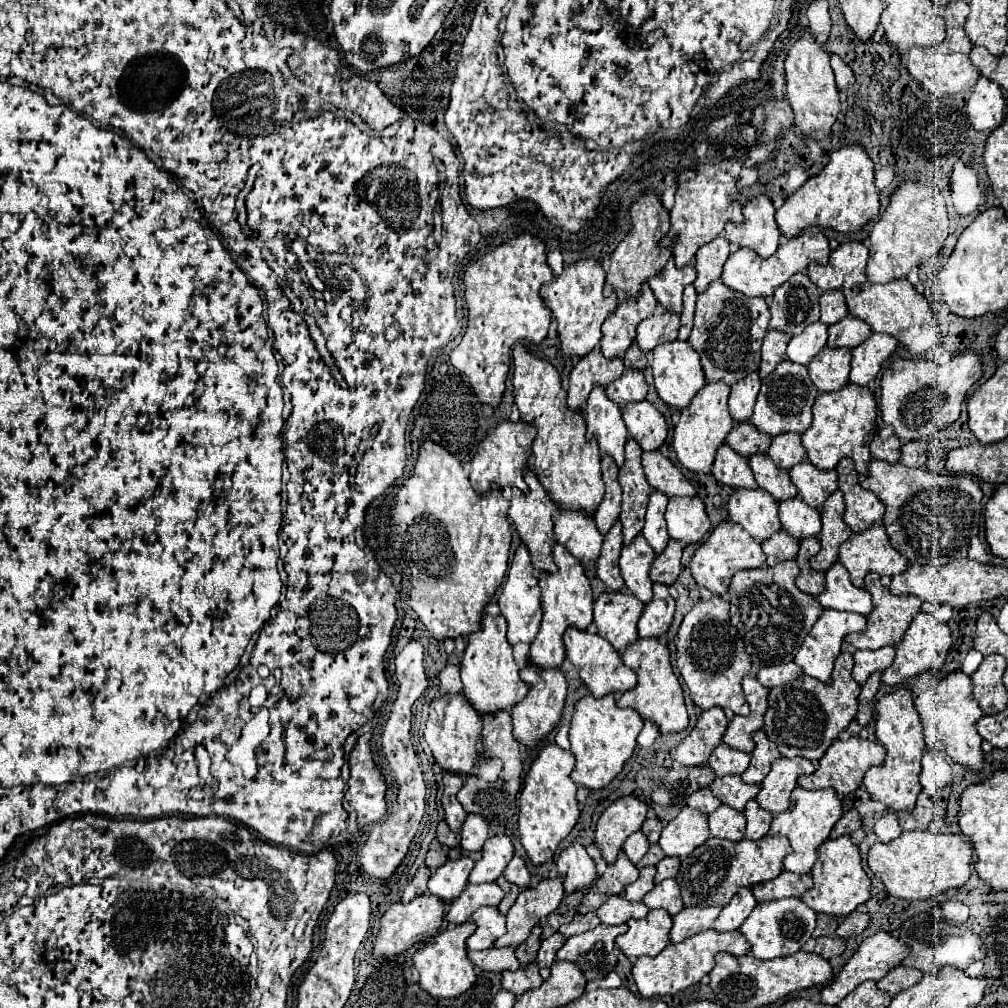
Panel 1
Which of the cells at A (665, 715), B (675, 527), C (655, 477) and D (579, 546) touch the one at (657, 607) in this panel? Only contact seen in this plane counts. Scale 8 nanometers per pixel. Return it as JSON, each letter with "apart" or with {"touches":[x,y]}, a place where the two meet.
{"A":{"touches":[648,637]},"B":"apart","C":"apart","D":"apart"}

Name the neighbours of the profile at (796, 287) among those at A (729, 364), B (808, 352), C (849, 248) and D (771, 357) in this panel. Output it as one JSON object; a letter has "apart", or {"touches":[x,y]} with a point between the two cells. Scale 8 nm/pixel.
{"A":{"touches":[769,312]},"B":{"touches":[804,328]},"C":{"touches":[812,281]},"D":{"touches":[781,331]}}

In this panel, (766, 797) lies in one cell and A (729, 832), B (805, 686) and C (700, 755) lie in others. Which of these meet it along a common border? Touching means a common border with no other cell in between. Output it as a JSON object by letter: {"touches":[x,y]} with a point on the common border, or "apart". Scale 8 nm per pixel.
{"A":"apart","B":{"touches":[799,756]},"C":"apart"}

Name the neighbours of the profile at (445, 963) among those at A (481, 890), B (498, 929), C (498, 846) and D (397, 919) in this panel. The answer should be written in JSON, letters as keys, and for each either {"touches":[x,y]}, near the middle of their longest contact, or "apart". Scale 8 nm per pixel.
{"A":{"touches":[461,923]},"B":{"touches":[471,935]},"C":"apart","D":{"touches":[430,938]}}

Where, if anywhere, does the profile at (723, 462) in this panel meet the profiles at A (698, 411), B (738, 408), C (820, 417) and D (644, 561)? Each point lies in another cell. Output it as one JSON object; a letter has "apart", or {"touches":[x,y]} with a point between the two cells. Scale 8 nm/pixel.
{"A":{"touches":[714,457]},"B":"apart","C":"apart","D":"apart"}

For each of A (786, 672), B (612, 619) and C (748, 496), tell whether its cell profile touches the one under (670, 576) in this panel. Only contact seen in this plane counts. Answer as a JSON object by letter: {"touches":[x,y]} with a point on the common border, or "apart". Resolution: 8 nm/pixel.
{"A":"apart","B":"apart","C":"apart"}

